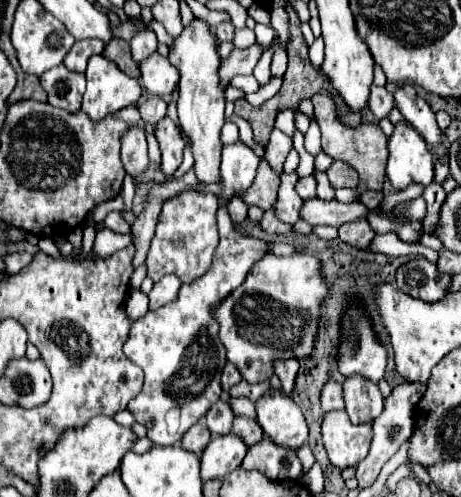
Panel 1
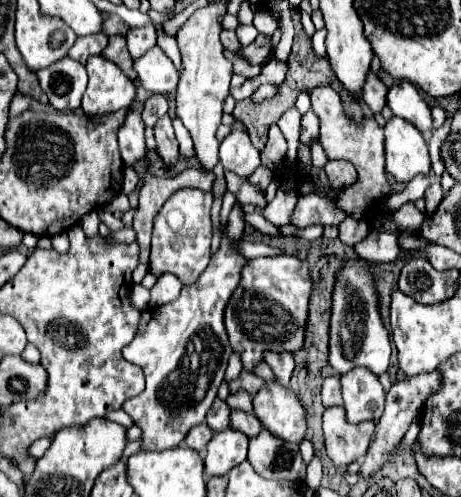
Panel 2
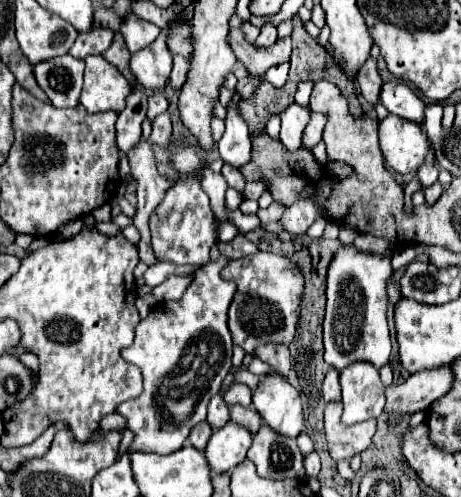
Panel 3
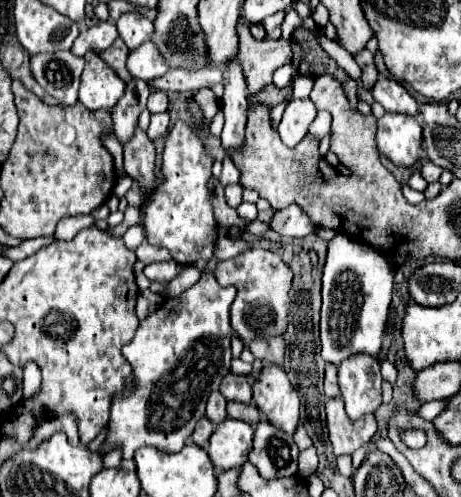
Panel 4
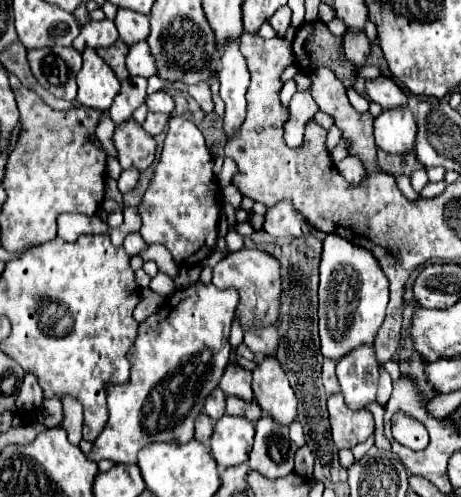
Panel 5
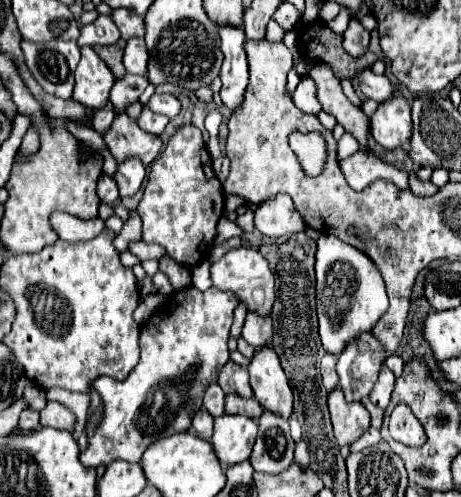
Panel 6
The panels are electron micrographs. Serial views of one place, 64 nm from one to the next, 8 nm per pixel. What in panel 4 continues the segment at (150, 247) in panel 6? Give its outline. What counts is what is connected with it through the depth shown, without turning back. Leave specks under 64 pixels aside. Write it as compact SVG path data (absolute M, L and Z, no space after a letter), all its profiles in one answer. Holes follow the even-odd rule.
M140 226L128 228L128 232L124 234L124 244L126 244L128 248L138 248L142 242L144 242L144 232L142 232L142 228L140 228Z

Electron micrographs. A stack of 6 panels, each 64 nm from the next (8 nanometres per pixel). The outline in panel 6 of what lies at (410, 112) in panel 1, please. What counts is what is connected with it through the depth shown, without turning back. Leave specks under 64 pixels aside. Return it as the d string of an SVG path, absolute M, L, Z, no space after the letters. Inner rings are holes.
M370 68L360 72L358 86L366 98L372 98L376 102L384 102L392 96L392 82L388 76L378 76Z

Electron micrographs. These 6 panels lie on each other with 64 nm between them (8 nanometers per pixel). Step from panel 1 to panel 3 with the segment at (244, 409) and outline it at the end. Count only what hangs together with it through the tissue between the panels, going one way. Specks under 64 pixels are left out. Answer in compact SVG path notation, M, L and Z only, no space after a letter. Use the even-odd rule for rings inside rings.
M230 384L230 388L224 392L224 400L226 400L226 404L250 406L252 390L246 384Z

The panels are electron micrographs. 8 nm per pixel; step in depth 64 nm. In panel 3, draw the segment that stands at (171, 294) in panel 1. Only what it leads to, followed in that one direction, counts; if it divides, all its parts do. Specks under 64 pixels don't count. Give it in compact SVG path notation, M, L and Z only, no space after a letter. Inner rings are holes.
M168 276L160 286L156 286L152 290L152 294L160 300L160 302L166 302L166 300L178 300L186 286L190 284L192 276Z

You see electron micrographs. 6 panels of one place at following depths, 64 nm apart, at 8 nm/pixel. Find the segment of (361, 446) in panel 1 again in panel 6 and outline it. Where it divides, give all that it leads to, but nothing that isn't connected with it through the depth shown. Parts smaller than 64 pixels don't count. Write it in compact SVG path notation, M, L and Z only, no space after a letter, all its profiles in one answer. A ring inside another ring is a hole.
M340 386L334 388L328 394L328 408L330 408L330 418L334 426L334 436L340 446L352 444L370 428L370 414L364 408L364 404L352 404L344 400L344 394L340 392Z

